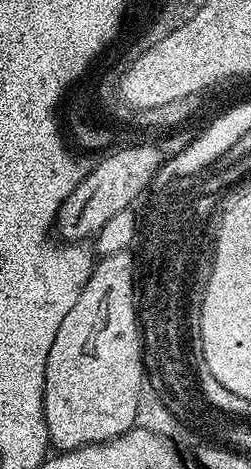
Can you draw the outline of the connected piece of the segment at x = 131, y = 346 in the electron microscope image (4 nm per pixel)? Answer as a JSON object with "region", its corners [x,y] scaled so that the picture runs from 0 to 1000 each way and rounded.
{"region":[[[526,537],[414,544],[375,563],[371,576],[307,650],[275,659],[227,719],[211,719],[211,744],[195,744],[195,770],[179,770],[179,821],[171,823],[171,896],[187,908],[187,934],[223,964],[299,962],[347,953],[359,936],[414,938],[430,928],[494,921],[538,908],[554,842],[578,834],[570,780],[570,725],[546,670],[546,595]]]}

